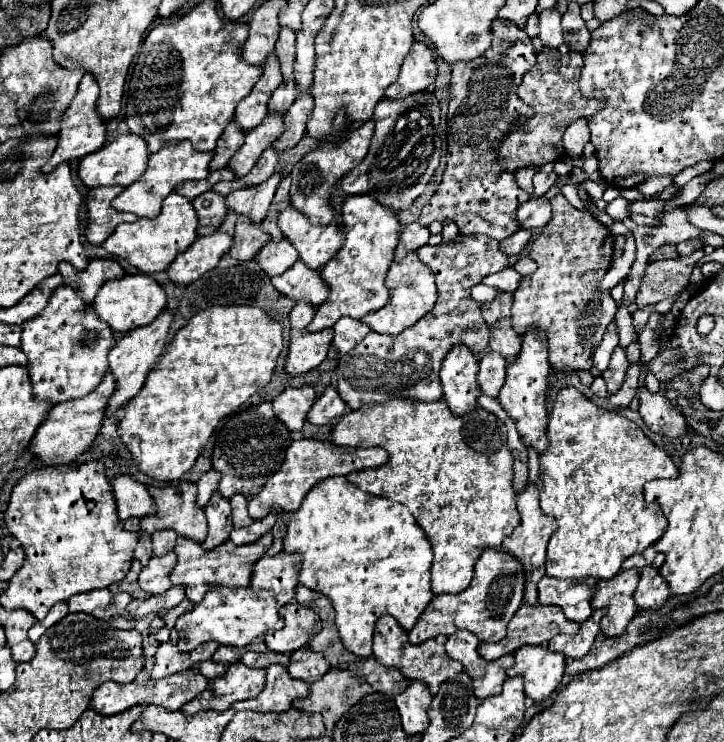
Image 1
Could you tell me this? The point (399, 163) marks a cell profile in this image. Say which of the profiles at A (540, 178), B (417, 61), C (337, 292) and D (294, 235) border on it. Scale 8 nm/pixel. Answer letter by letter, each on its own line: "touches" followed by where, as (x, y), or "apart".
A: apart
B: touches (408, 94)
C: touches (374, 199)
D: touches (341, 188)

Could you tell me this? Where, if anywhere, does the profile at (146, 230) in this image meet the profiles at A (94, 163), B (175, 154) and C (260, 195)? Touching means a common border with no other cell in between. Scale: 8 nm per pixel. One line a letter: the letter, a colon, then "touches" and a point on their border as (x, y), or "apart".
A: apart
B: touches (160, 210)
C: apart

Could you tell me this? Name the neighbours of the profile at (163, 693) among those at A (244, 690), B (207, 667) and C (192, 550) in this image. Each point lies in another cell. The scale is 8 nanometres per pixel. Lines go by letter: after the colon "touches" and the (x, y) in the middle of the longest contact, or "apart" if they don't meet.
A: touches (196, 696)
B: touches (201, 673)
C: apart

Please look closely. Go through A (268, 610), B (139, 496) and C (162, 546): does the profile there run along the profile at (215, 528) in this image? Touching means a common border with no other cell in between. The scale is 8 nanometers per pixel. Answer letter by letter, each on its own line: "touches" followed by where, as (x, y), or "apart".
A: apart
B: apart
C: apart

